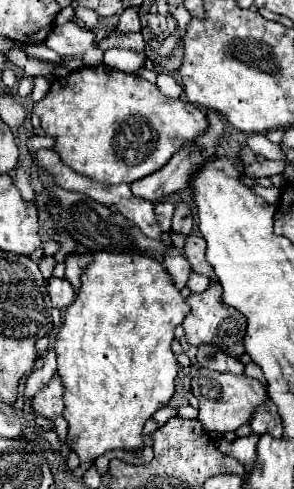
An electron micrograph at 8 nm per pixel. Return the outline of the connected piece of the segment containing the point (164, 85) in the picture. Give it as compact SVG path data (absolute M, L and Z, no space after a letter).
M160 73L158 75L158 81L156 81L158 89L168 95L168 97L180 97L182 93L182 87L178 85L178 81L172 77L172 75L166 75L166 73Z

